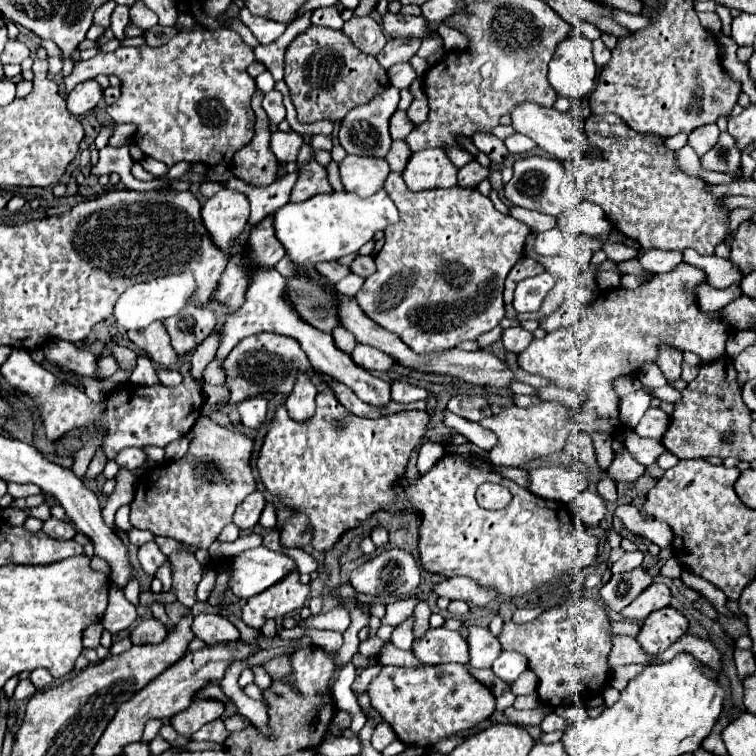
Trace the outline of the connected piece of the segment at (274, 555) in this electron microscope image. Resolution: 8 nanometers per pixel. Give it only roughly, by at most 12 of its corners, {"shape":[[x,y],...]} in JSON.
{"shape":[[264,546],[234,556],[230,590],[244,600],[284,580],[296,562]]}

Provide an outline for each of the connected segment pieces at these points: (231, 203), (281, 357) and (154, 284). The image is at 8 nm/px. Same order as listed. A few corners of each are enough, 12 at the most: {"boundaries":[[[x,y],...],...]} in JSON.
{"boundaries":[[[220,190],[202,222],[222,252],[250,218],[246,194]],[[252,334],[228,354],[228,406],[320,374],[300,344]],[[192,272],[128,288],[118,326],[140,330],[192,304]]]}

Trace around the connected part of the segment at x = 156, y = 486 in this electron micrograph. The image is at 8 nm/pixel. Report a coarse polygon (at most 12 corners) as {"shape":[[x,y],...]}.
{"shape":[[210,418],[136,484],[130,524],[208,550],[256,490],[254,442]]}

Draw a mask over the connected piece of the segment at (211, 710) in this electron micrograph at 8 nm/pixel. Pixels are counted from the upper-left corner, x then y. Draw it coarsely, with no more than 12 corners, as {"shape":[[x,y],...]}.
{"shape":[[198,700],[172,718],[172,728],[192,736],[204,724],[220,718],[224,706]]}

